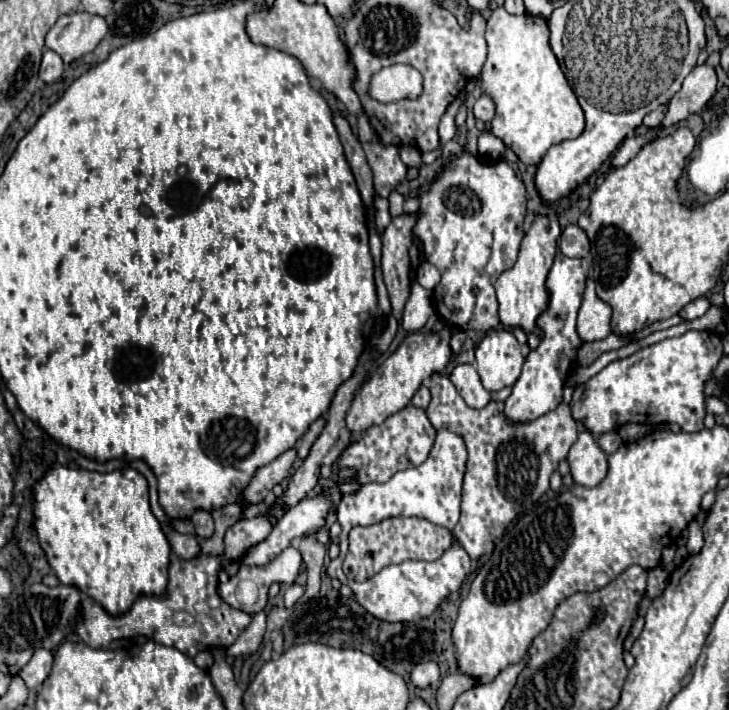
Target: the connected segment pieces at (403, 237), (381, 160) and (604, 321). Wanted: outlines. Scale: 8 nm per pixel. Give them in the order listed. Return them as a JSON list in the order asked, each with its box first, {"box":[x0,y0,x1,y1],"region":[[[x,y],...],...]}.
[{"box":[382,214,416,320],"region":[[[402,214],[392,218],[382,234],[382,274],[392,302],[392,316],[402,320],[402,310],[410,298],[410,260],[408,248],[412,242],[412,226],[416,216]]]},{"box":[366,142,406,198],"region":[[[382,142],[366,144],[368,166],[374,172],[374,190],[380,198],[388,198],[390,192],[406,178],[406,164],[400,160],[398,146],[388,146]]]},{"box":[578,278,612,342],"region":[[[588,278],[582,306],[578,312],[578,336],[582,338],[582,342],[604,340],[612,332],[610,318],[612,318],[610,304],[604,304],[596,296],[594,282],[592,282],[592,278]]]}]

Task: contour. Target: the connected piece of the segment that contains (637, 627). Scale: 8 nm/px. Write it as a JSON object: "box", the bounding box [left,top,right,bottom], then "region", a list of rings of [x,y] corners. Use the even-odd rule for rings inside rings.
{"box":[624,616,644,650],"region":[[[638,616],[636,622],[634,622],[634,626],[632,626],[632,630],[630,630],[630,634],[628,634],[628,638],[626,638],[626,642],[624,642],[624,648],[626,648],[626,650],[632,648],[632,644],[634,644],[636,638],[640,636],[642,628],[644,628],[644,616]]]}

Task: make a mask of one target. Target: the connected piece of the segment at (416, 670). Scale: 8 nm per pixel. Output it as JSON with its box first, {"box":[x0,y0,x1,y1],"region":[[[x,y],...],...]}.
{"box":[410,662,440,688],"region":[[[420,662],[412,668],[410,672],[410,682],[416,686],[416,688],[428,688],[436,682],[440,682],[440,670],[434,662]]]}

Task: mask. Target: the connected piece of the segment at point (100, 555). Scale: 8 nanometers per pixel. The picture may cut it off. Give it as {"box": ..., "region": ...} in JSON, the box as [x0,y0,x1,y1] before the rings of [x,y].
{"box":[34,464,170,614],"region":[[[52,464],[48,472],[34,484],[34,530],[38,542],[46,552],[48,564],[62,584],[76,586],[82,594],[94,598],[108,614],[124,614],[138,594],[162,596],[168,582],[170,544],[162,532],[160,522],[150,512],[148,482],[146,478],[128,468],[126,472],[114,470],[108,474],[76,470],[62,464]]]}

